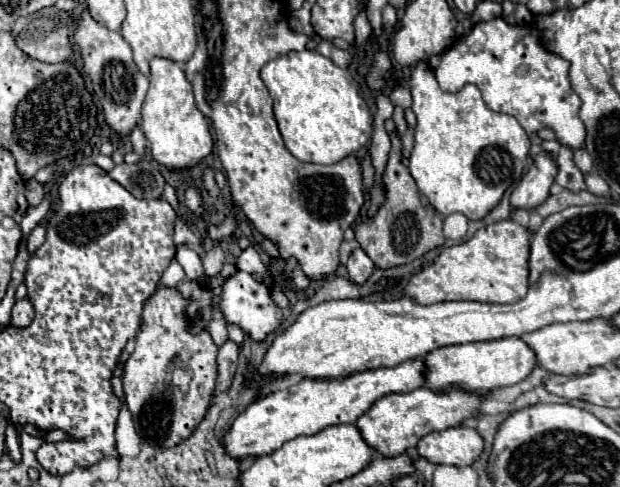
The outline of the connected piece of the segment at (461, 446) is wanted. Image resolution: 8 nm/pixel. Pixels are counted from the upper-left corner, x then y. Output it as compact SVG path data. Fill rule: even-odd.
M450 427L446 431L434 431L422 437L416 445L418 455L434 465L472 465L484 449L482 437L476 429Z

